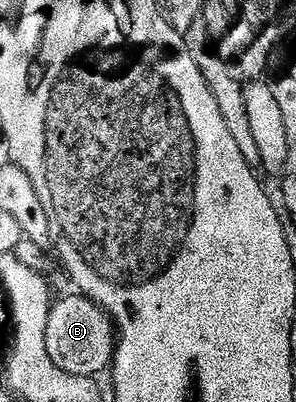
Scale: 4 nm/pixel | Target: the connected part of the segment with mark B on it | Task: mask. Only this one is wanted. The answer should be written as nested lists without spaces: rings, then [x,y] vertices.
[[[73,292],[70,298],[61,298],[52,303],[47,316],[45,332],[47,356],[63,372],[71,376],[101,376],[113,365],[113,352],[117,348],[117,336],[112,318],[96,306],[90,298]]]

